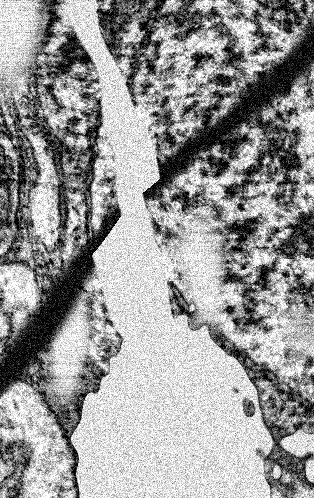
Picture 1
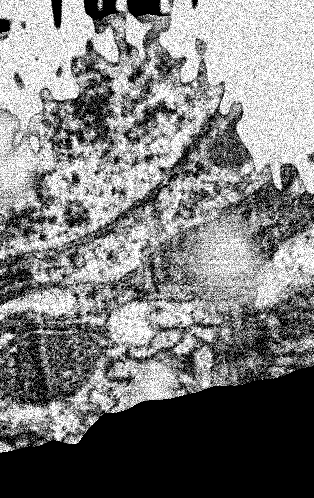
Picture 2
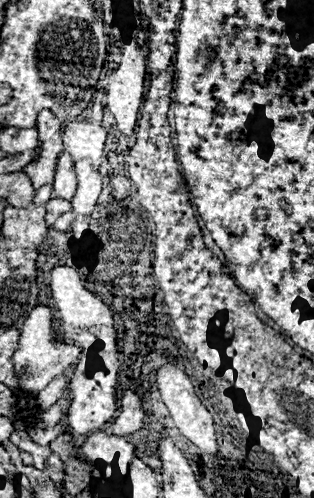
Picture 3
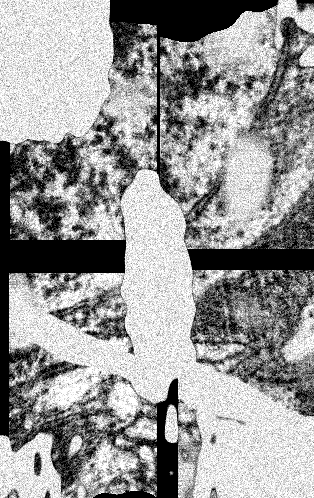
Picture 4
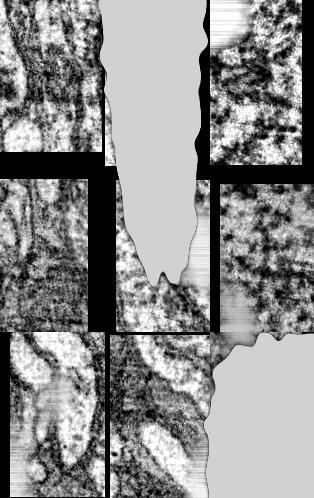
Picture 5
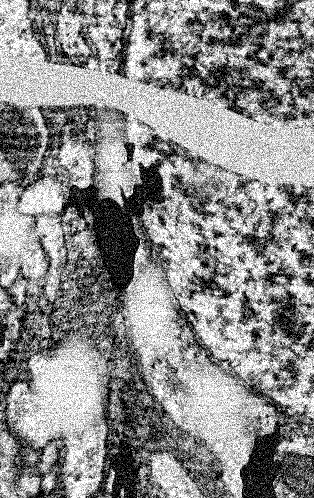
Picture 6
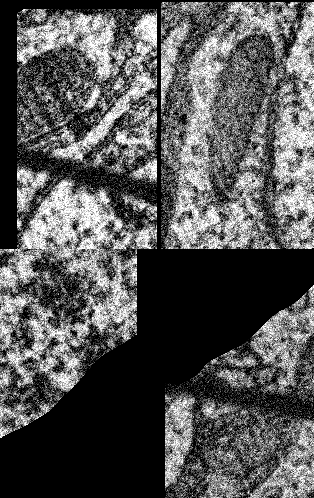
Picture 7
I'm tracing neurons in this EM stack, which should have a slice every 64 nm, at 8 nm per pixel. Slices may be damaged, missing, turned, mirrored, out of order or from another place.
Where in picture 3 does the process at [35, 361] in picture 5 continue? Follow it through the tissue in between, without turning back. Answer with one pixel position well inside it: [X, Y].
[41, 357]

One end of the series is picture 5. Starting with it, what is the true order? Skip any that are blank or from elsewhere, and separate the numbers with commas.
5, 6, 4, 3, 1, 2, 7

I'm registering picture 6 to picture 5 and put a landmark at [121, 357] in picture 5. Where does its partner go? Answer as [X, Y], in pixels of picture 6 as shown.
[135, 386]

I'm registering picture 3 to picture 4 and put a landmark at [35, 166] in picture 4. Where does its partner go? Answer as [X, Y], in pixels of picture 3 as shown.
[283, 86]

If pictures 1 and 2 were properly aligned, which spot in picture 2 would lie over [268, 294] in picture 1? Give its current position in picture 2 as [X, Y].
[156, 104]

